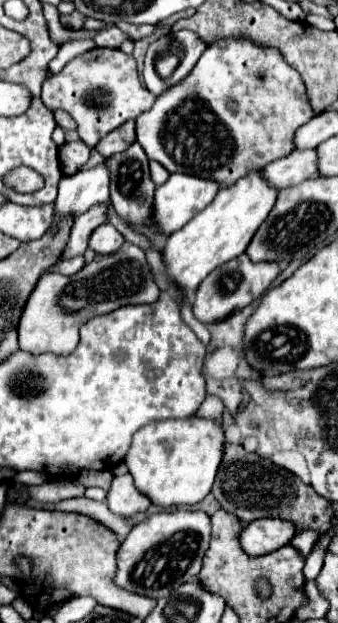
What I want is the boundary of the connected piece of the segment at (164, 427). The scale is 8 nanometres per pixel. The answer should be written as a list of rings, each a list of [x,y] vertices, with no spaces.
[[[171,418],[151,422],[133,434],[133,444],[125,458],[135,486],[159,506],[193,506],[201,502],[215,482],[223,460],[225,434],[221,422],[207,418]]]

